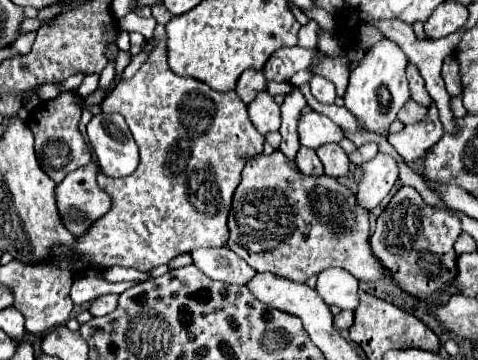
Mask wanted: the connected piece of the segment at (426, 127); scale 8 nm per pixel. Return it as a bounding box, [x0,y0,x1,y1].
[387,102,445,162]

